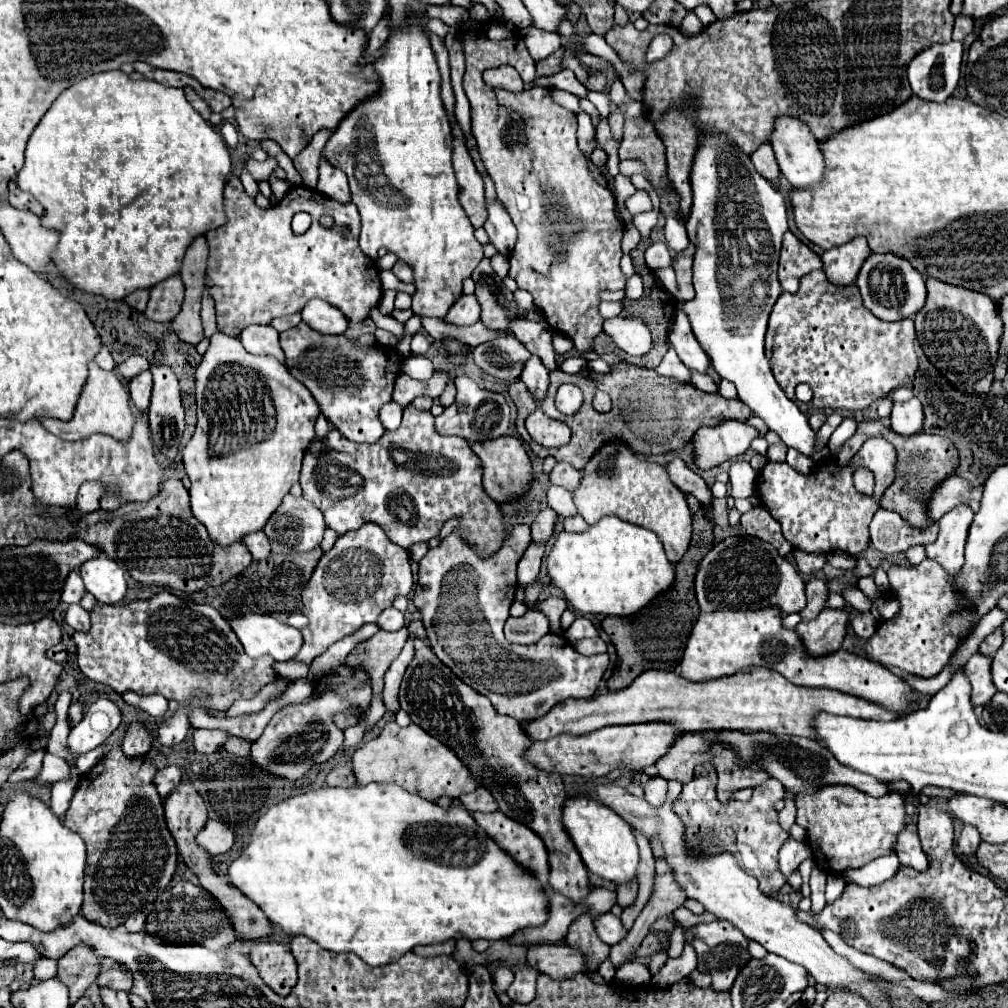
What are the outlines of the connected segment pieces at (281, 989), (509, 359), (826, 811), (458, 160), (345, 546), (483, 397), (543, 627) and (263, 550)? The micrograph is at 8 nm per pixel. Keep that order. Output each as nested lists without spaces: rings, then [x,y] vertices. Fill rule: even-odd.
[[[259,939],[251,945],[251,963],[257,967],[261,979],[279,995],[291,993],[297,983],[297,963],[285,943]]]
[[[513,335],[497,337],[493,341],[481,343],[471,349],[473,361],[489,375],[509,381],[519,379],[523,361],[529,357],[529,351]]]
[[[823,789],[815,797],[795,797],[797,823],[807,829],[807,843],[813,851],[813,859],[825,873],[845,873],[847,869],[863,867],[881,855],[891,855],[897,833],[907,825],[905,803],[901,793],[887,793],[883,797],[869,797],[865,793],[855,793],[855,789]]]
[[[453,141],[453,169],[459,183],[459,201],[471,219],[473,227],[481,227],[487,219],[485,215],[485,193],[483,179],[475,169],[475,163],[467,151],[467,147],[459,141]]]
[[[365,523],[361,529],[341,535],[337,543],[333,545],[333,549],[323,553],[311,581],[303,589],[303,615],[309,619],[309,625],[307,629],[301,631],[305,637],[305,643],[301,651],[293,657],[293,661],[309,665],[317,655],[321,655],[335,641],[347,635],[353,635],[365,623],[375,623],[379,615],[383,613],[383,609],[391,607],[397,595],[409,595],[411,587],[413,587],[413,573],[411,573],[409,551],[391,543],[379,525]]]
[[[455,377],[457,387],[457,399],[453,405],[445,407],[445,411],[435,419],[435,427],[441,435],[459,435],[467,441],[485,441],[495,439],[507,433],[509,429],[509,403],[501,393],[493,393],[487,389],[481,389],[475,381],[469,377]]]
[[[527,611],[523,617],[509,617],[505,623],[505,639],[517,645],[531,645],[549,631],[549,621],[541,611]]]
[[[257,531],[257,533],[247,535],[247,537],[243,539],[243,543],[247,545],[247,549],[251,551],[251,555],[253,555],[255,561],[261,561],[261,559],[265,559],[265,557],[271,553],[271,549],[269,549],[269,539],[265,537],[263,531]]]

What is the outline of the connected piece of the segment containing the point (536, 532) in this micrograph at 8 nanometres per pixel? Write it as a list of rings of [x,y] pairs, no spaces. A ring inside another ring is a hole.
[[[543,509],[543,511],[539,511],[539,515],[535,517],[535,521],[533,521],[533,525],[531,525],[531,537],[533,537],[533,543],[545,543],[549,537],[551,537],[551,533],[553,533],[553,525],[555,525],[555,521],[557,521],[557,513],[553,511],[553,509]]]

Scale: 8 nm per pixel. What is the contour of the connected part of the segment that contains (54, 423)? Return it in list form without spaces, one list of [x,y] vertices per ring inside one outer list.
[[[91,361],[89,363],[89,377],[87,377],[87,381],[85,381],[85,385],[81,389],[81,395],[79,395],[79,401],[75,405],[73,417],[69,421],[39,417],[39,423],[47,431],[51,431],[57,437],[67,439],[67,441],[77,441],[77,439],[89,437],[89,433],[105,433],[105,435],[111,435],[111,437],[115,437],[119,441],[125,441],[125,437],[131,435],[133,411],[129,407],[127,389],[119,381],[119,377],[113,371],[105,371],[95,361]]]

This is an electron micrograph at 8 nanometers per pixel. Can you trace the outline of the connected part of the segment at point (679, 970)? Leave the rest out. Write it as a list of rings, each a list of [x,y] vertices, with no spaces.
[[[685,941],[685,949],[683,949],[681,957],[669,959],[665,963],[665,967],[651,977],[651,983],[659,985],[659,987],[673,985],[673,983],[689,977],[689,973],[695,969],[695,965],[697,965],[697,961],[695,961],[695,949],[693,949],[693,945],[689,945]]]

